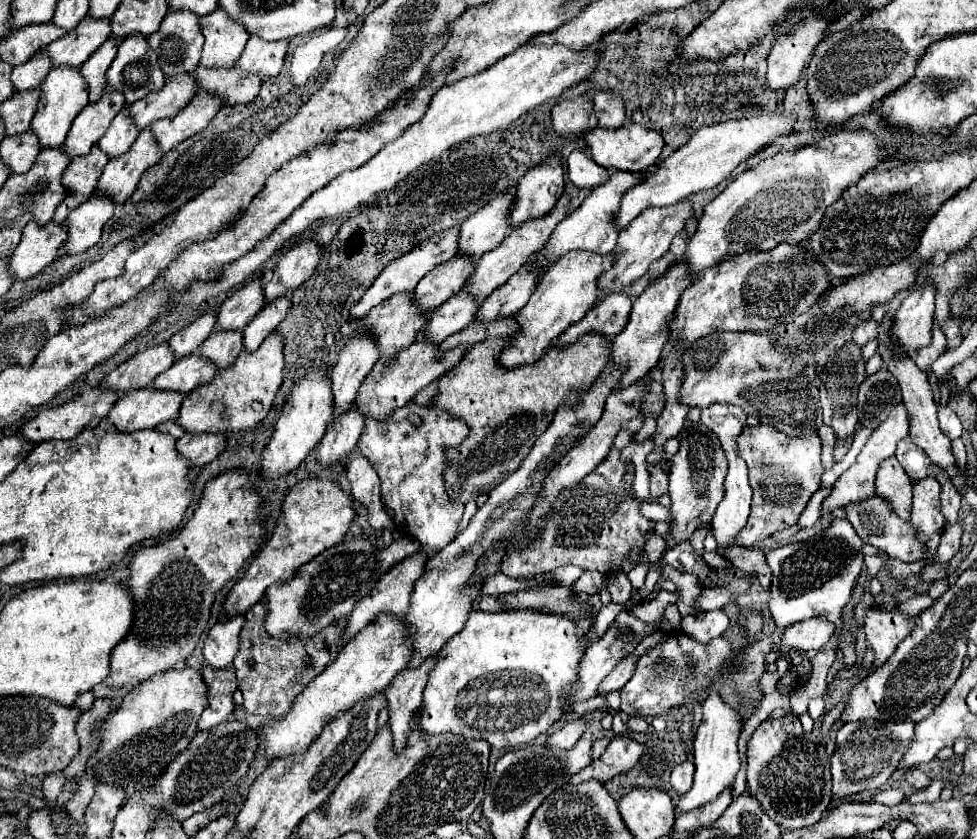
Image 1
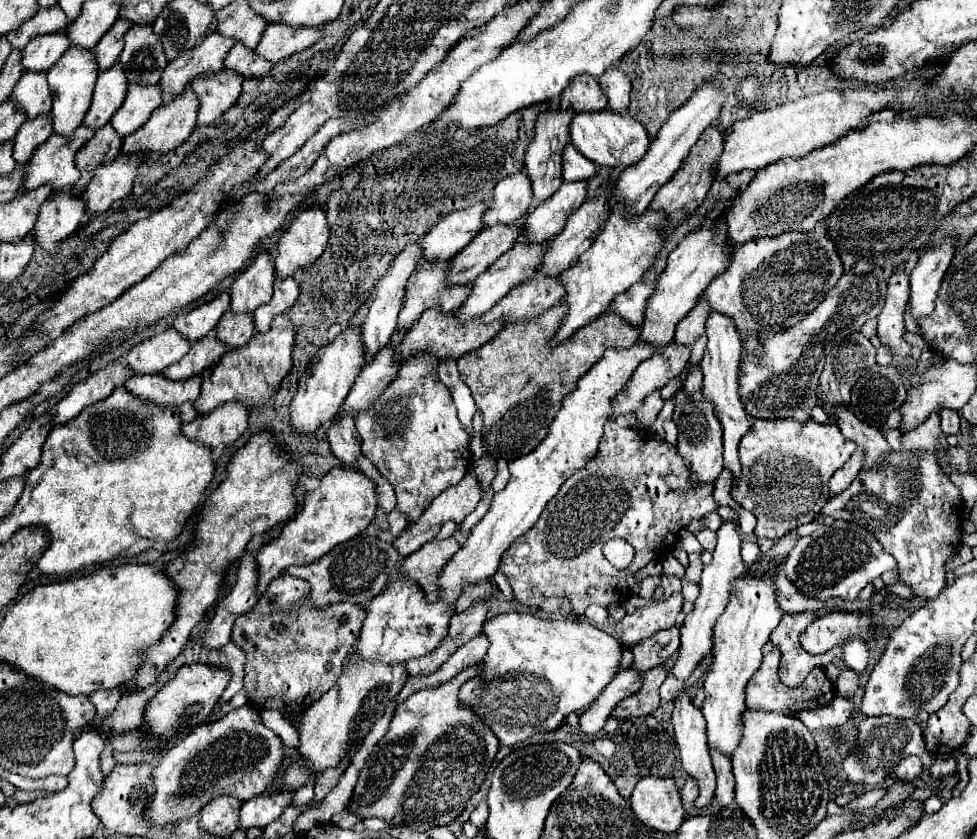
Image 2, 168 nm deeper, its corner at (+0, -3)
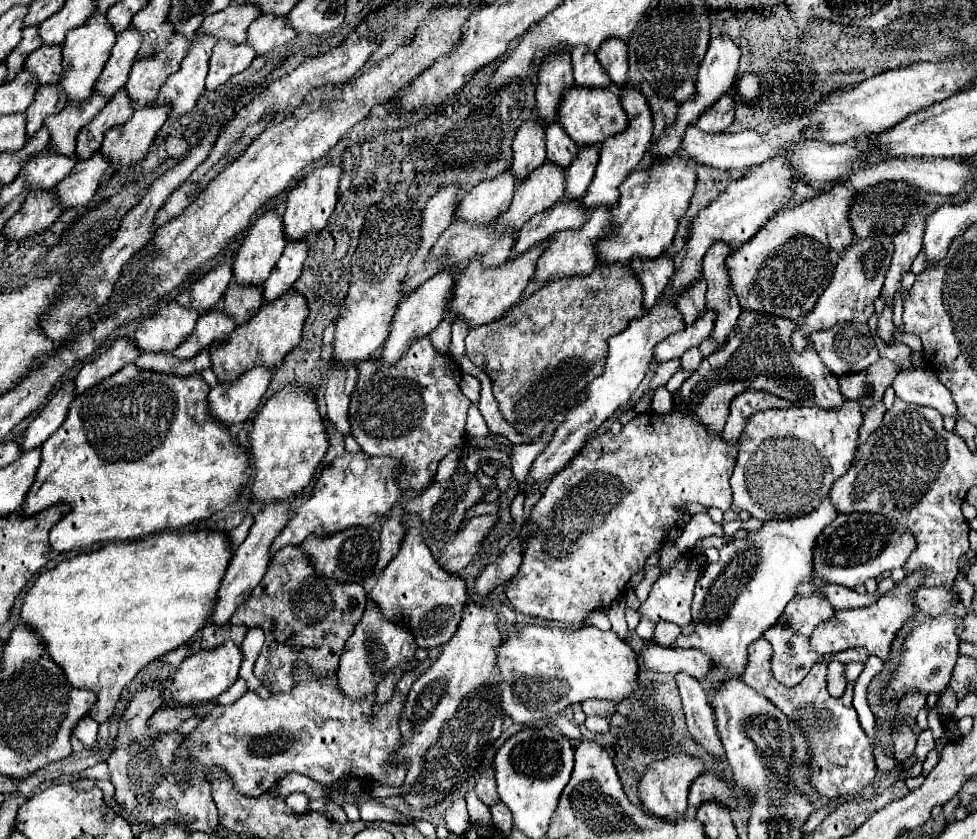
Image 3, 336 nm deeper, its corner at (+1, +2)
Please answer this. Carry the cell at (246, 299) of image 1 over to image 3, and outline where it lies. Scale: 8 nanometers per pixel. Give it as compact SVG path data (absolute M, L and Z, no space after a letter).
M267 210L263 212L253 226L245 232L243 236L243 244L239 248L239 252L235 254L235 262L233 262L233 276L239 284L263 284L269 276L269 272L273 270L273 264L279 260L283 248L285 248L287 240L285 240L285 232L283 232L283 218L279 216L279 210Z

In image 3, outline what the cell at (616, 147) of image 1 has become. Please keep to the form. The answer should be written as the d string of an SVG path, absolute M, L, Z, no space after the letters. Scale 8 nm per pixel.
M577 84L573 88L567 88L565 96L561 96L557 116L559 124L579 146L601 144L605 138L615 136L627 126L627 116L625 110L621 108L619 96L615 90L609 88L579 88Z

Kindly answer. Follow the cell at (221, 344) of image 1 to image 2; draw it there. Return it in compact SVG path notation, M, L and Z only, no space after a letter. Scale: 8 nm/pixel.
M226 311L222 321L216 325L216 339L224 343L228 349L238 349L238 347L248 345L252 335L254 335L252 315L238 317Z

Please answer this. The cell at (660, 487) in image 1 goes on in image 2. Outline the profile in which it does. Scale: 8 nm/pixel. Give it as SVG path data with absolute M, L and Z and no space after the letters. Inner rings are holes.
M608 421L604 425L604 435L600 439L596 457L592 457L586 467L564 481L560 491L550 499L550 505L546 505L542 511L538 525L510 545L510 549L502 555L500 571L506 575L514 597L520 603L540 607L546 613L556 613L562 597L572 601L576 615L582 615L590 603L600 603L604 607L620 601L624 603L630 595L626 577L634 575L646 563L660 561L672 553L678 531L684 529L692 519L700 519L714 509L712 489L712 485L698 485L698 489L690 489L686 463L678 459L676 449L666 441L656 441L652 437L644 439L636 429L620 427L616 421ZM616 537L626 539L634 547L634 561L628 569L616 569L602 555L602 545Z

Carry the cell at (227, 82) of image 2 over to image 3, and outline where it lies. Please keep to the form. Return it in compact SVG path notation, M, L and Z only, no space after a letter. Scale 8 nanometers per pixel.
M219 40L209 60L207 90L215 90L219 84L227 82L231 76L243 72L253 58L255 58L255 50L251 48L251 44L247 42L231 44L227 40Z

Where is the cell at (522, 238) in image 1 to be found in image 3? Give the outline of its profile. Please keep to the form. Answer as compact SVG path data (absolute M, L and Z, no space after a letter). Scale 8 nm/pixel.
M595 144L593 146L579 146L577 158L567 168L567 188L565 188L567 200L583 198L587 186L593 180L595 166L599 162L599 148L601 146L595 146Z

